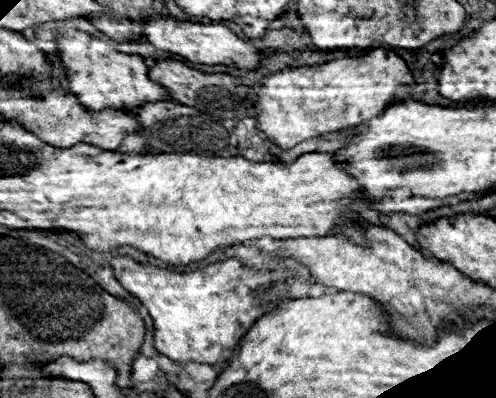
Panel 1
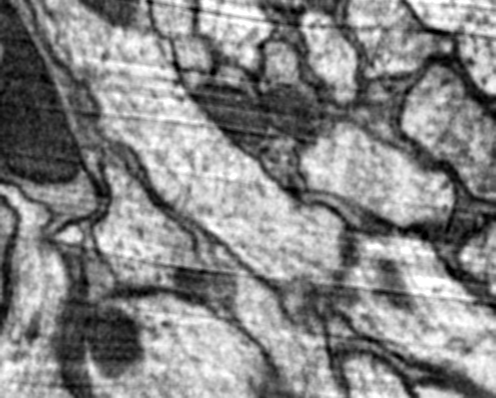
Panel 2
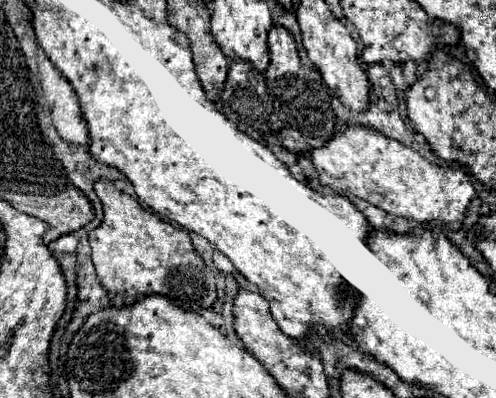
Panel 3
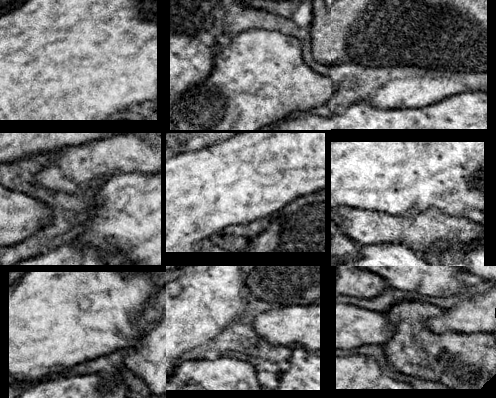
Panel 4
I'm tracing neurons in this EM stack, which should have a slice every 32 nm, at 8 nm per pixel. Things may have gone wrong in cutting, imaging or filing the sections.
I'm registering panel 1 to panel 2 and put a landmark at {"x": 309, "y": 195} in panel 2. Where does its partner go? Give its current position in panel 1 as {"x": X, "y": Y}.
{"x": 290, "y": 155}

